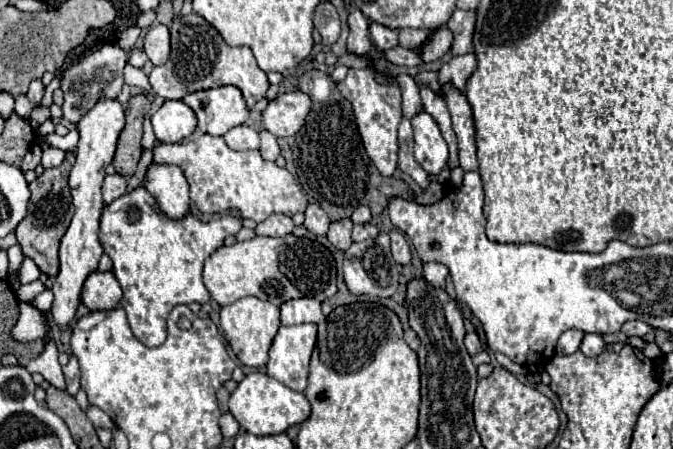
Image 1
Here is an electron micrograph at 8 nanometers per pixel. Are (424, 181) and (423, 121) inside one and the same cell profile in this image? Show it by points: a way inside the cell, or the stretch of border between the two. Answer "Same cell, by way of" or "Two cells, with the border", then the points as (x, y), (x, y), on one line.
Two cells, with the border (410, 117), (414, 133), (415, 161), (417, 161), (417, 163), (419, 163), (419, 165), (421, 165), (421, 167), (431, 176)

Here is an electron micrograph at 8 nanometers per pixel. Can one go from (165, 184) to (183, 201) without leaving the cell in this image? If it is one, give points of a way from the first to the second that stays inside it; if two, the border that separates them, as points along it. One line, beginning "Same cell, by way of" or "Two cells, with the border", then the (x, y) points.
Same cell, by way of (171, 193)

